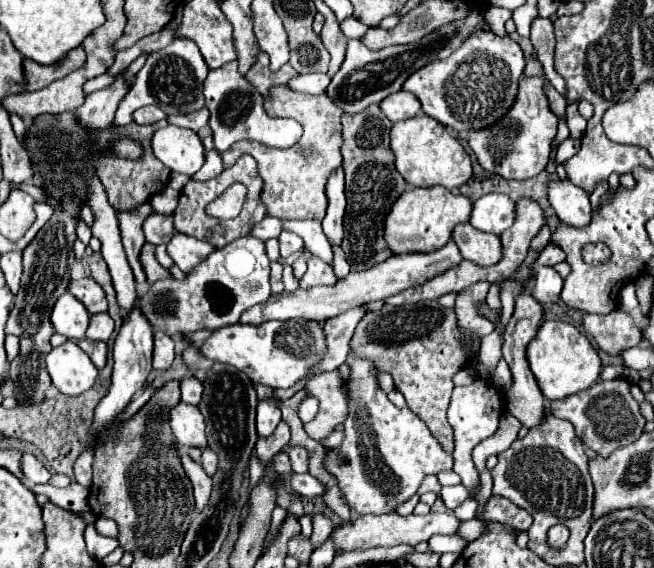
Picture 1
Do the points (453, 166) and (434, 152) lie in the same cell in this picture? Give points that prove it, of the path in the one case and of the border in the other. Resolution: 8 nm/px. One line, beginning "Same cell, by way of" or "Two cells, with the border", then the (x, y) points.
Same cell, by way of (444, 156)

